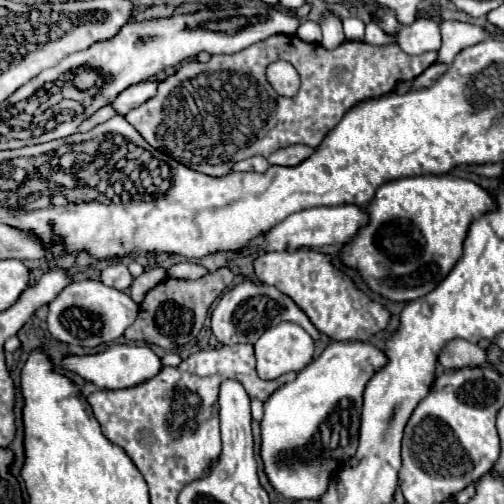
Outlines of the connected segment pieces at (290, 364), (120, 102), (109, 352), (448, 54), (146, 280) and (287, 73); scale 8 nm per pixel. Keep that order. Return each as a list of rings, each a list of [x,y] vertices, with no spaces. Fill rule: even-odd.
[[[282,321],[254,343],[254,351],[258,377],[276,379],[290,371],[302,371],[312,361],[314,341],[300,325]]]
[[[148,79],[148,81],[136,83],[136,85],[124,89],[124,93],[120,93],[112,105],[118,111],[118,115],[124,115],[130,109],[134,109],[134,107],[142,105],[144,101],[148,101],[150,97],[154,97],[158,85],[160,85],[160,81],[156,81],[156,79]]]
[[[112,345],[104,353],[88,355],[88,357],[66,357],[62,361],[64,369],[76,371],[86,381],[92,381],[94,385],[102,389],[126,389],[134,387],[138,383],[144,383],[152,379],[160,371],[160,359],[154,355],[154,351],[148,345]]]
[[[442,19],[440,21],[440,33],[442,33],[442,47],[440,47],[438,63],[442,63],[442,65],[450,65],[452,59],[462,49],[472,47],[472,45],[492,37],[486,27],[456,21],[456,19]]]
[[[158,267],[158,269],[148,269],[148,271],[144,271],[140,277],[134,279],[134,283],[132,283],[132,287],[130,287],[130,297],[132,297],[136,303],[140,303],[152,287],[156,287],[160,281],[164,281],[164,277],[166,277],[166,271],[160,269],[160,267]]]
[[[272,63],[266,71],[266,77],[268,77],[270,85],[284,97],[292,97],[300,87],[298,75],[292,69],[292,65],[288,65],[288,63]]]

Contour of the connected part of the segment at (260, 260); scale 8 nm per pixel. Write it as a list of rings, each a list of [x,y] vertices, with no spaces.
[[[296,249],[296,251],[268,251],[264,255],[258,255],[254,259],[254,275],[260,285],[272,285],[284,295],[288,295],[314,323],[314,327],[328,335],[334,341],[368,341],[372,335],[376,335],[380,329],[386,329],[390,323],[390,311],[378,303],[372,301],[368,295],[360,293],[360,289],[352,283],[352,277],[342,273],[336,265],[334,259],[326,253],[314,251],[314,249]]]

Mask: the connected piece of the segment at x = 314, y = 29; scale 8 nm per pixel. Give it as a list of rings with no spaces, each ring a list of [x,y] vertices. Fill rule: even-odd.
[[[304,21],[300,25],[300,29],[296,31],[296,35],[306,41],[306,43],[320,43],[320,37],[322,37],[322,31],[320,31],[320,25],[314,23],[314,21]]]

